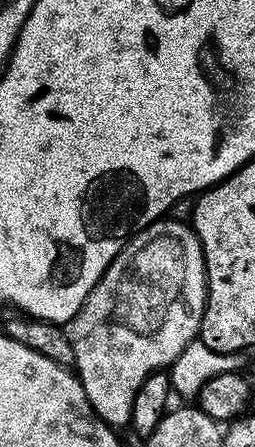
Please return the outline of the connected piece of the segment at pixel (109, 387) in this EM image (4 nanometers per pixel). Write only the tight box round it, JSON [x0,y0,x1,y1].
[70,221,208,428]

